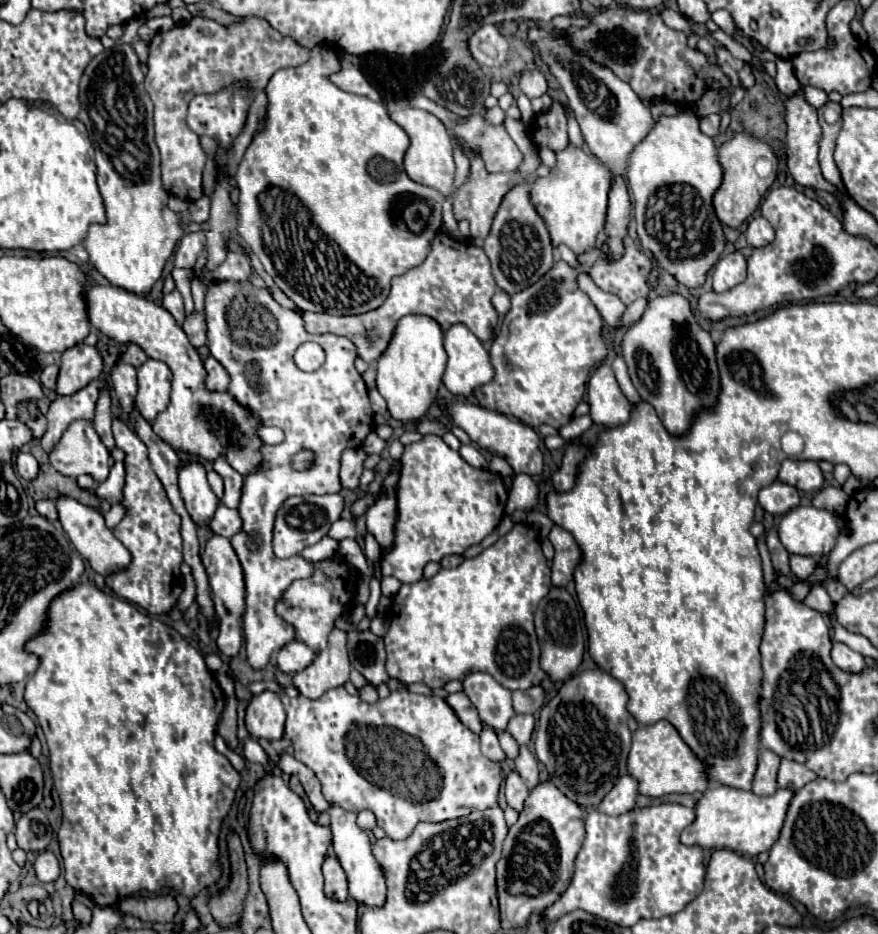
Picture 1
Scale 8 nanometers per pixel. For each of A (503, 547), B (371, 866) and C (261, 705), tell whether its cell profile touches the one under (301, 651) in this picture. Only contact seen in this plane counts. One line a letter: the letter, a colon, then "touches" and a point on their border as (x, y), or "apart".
A: apart
B: apart
C: apart

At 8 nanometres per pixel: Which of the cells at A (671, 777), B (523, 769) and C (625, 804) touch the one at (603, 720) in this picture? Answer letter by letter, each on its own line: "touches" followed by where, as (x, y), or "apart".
A: touches (628, 753)
B: touches (535, 754)
C: touches (610, 789)

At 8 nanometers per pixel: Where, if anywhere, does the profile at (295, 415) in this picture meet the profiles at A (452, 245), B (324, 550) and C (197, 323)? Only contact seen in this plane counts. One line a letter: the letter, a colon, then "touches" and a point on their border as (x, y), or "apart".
A: touches (331, 333)
B: touches (305, 557)
C: touches (206, 330)

